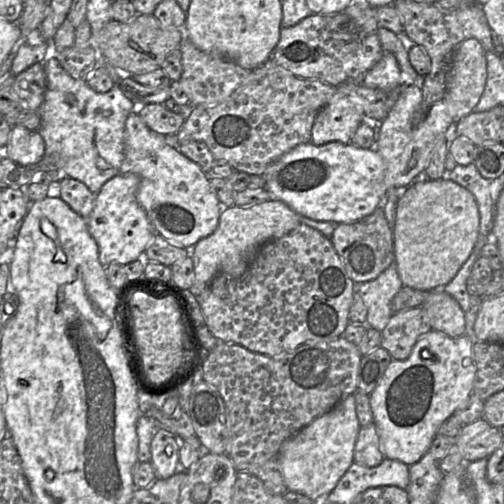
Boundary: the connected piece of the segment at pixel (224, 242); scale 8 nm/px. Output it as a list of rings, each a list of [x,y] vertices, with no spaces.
[[[270,199],[252,206],[224,207],[216,230],[189,251],[193,259],[194,283],[189,289],[199,296],[219,273],[241,276],[257,250],[267,241],[280,238],[301,224],[299,215],[285,203]]]

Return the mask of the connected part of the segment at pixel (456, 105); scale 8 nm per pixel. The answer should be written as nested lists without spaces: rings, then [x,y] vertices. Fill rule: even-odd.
[[[468,37],[457,46],[447,77],[445,100],[450,114],[454,118],[452,123],[454,126],[458,120],[473,112],[484,91],[486,79],[485,50],[478,40]]]

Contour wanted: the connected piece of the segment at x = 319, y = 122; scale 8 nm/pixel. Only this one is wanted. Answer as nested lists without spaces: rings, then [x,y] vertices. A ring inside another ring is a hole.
[[[332,98],[315,118],[311,142],[316,146],[329,142],[351,143],[355,131],[364,121],[347,98]]]

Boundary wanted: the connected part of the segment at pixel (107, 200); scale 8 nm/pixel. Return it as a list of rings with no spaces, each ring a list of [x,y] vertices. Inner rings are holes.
[[[120,172],[108,180],[96,194],[94,209],[85,219],[91,236],[99,247],[99,261],[103,266],[111,263],[129,264],[145,253],[155,236],[153,226],[137,200],[140,179],[131,172]]]

